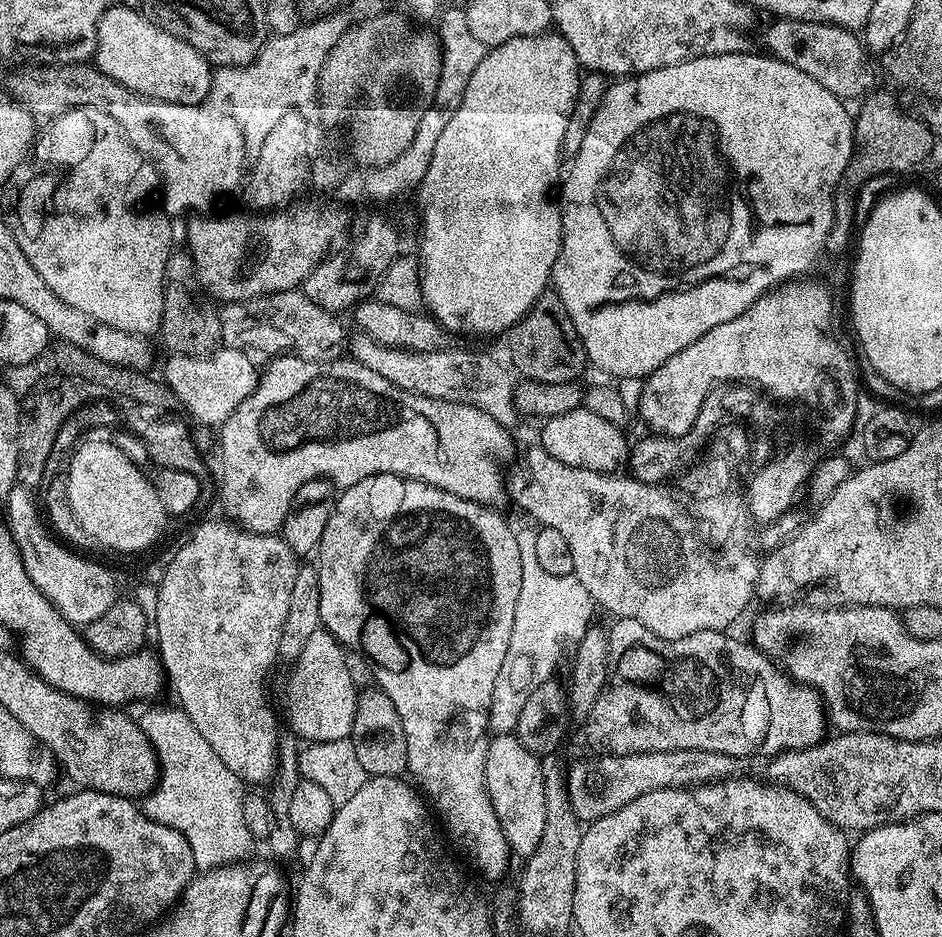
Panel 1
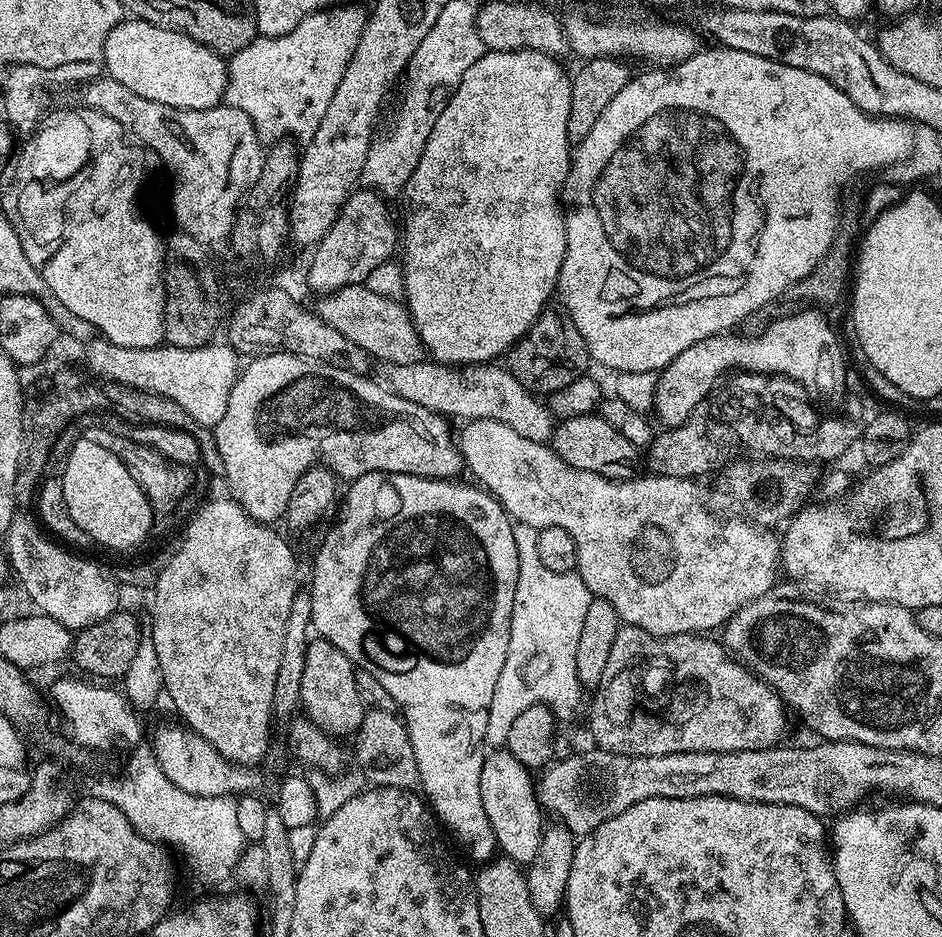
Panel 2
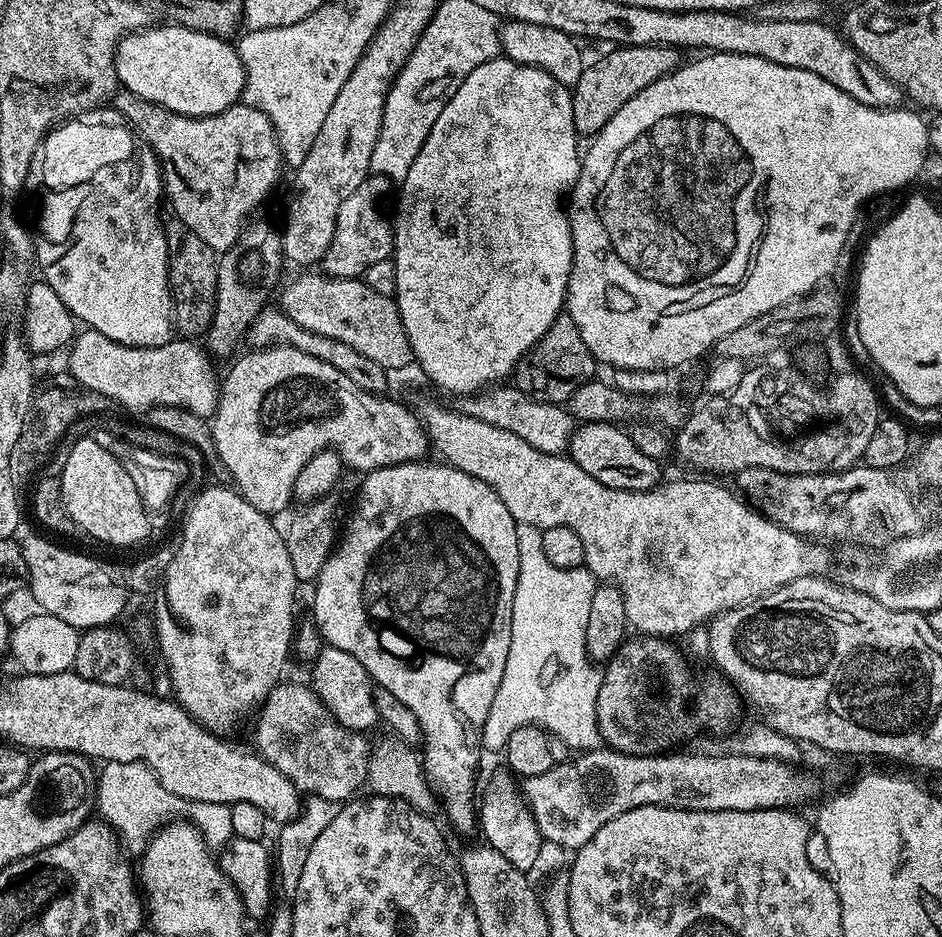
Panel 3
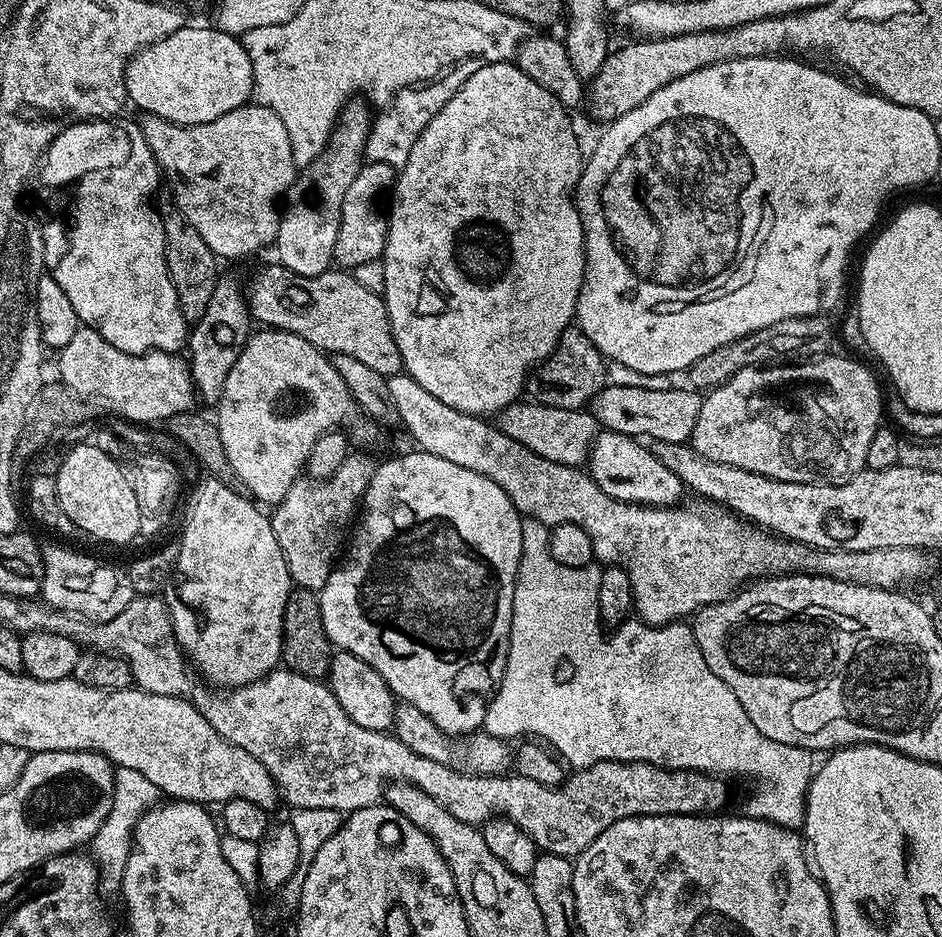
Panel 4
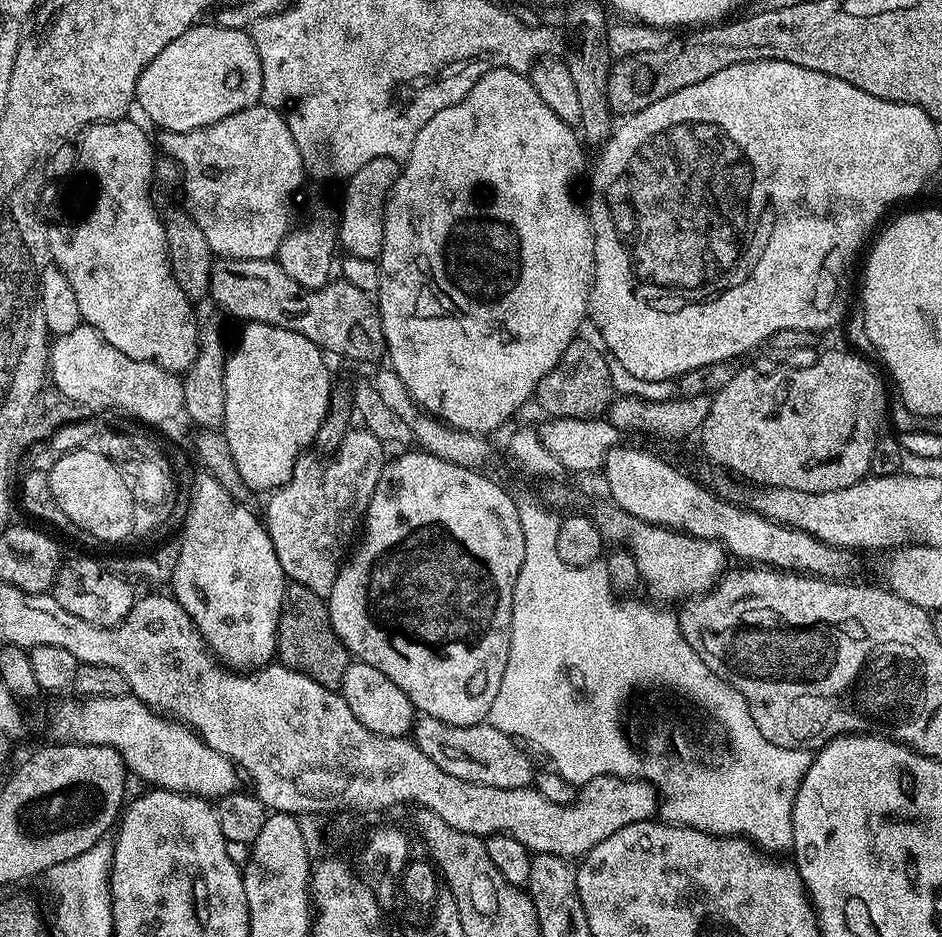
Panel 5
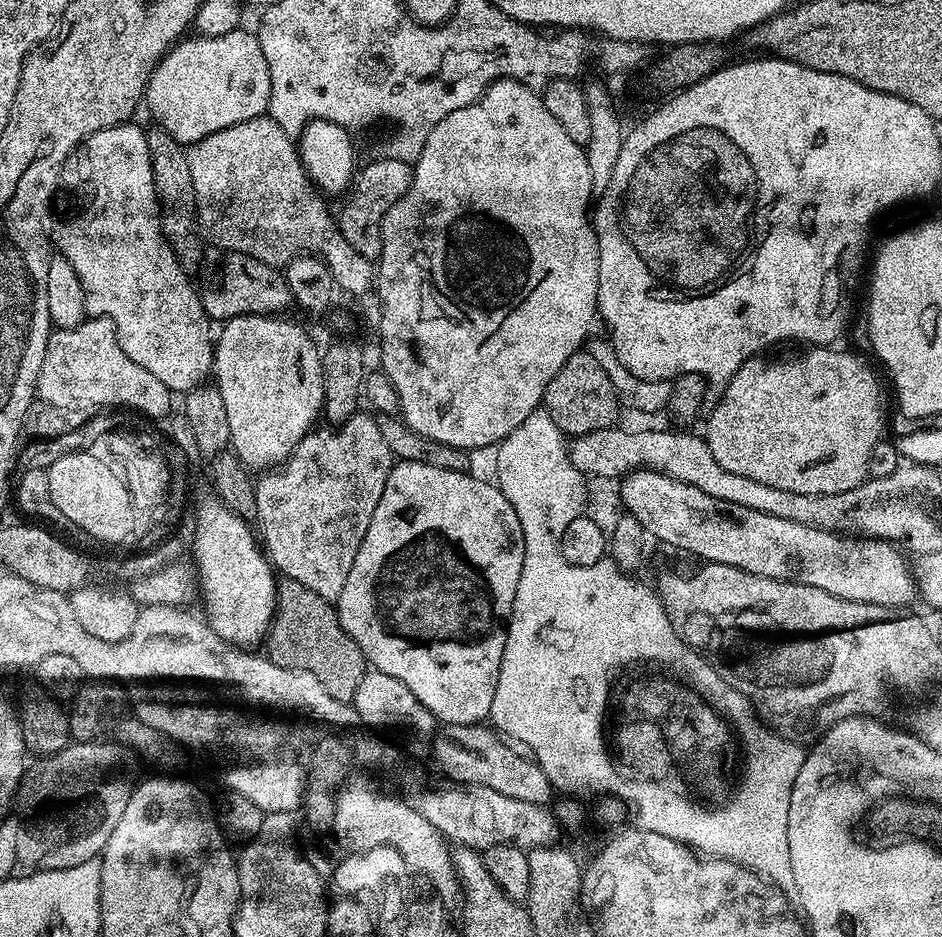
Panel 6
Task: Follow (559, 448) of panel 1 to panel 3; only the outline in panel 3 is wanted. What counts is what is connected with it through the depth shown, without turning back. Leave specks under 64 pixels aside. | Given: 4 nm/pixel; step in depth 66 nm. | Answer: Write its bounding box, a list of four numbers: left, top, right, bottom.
[567,423,662,492]

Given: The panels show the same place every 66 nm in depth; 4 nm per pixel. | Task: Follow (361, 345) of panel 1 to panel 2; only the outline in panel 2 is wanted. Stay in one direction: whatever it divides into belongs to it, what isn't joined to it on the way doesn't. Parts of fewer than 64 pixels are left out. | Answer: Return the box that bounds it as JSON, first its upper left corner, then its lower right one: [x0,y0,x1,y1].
[382,362,554,444]

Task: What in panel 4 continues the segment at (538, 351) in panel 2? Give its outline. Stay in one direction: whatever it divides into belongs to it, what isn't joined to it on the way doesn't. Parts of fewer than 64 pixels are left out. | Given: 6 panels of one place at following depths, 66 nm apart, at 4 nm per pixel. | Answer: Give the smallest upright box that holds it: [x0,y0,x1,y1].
[526,326,606,410]

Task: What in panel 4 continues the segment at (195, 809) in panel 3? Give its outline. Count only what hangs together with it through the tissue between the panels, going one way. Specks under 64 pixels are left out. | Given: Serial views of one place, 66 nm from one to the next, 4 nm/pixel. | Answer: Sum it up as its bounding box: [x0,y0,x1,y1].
[90,768,162,889]

